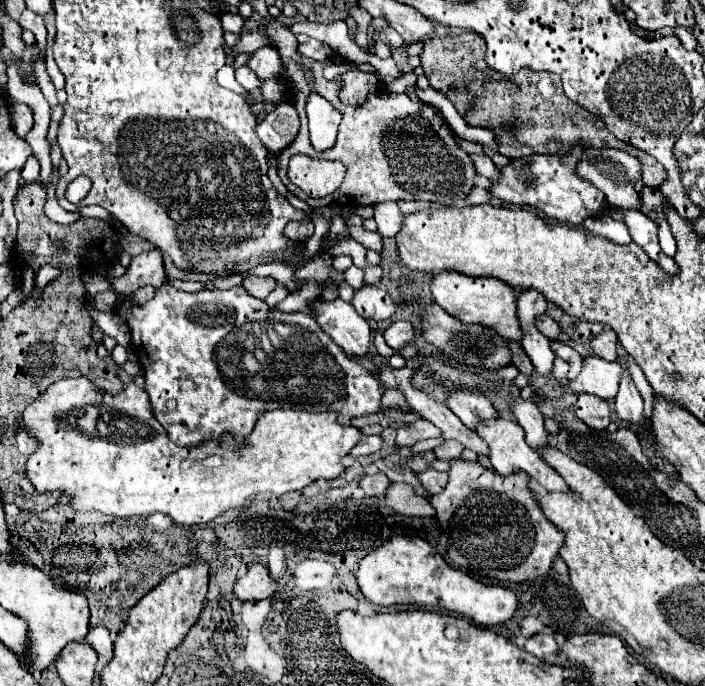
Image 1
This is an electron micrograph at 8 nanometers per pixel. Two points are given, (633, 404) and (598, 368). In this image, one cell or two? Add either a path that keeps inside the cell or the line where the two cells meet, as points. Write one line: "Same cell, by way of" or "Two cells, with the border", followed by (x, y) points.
Two cells, with the border (611, 404), (614, 403), (615, 398), (617, 397), (621, 374), (624, 372), (623, 367), (616, 361)

